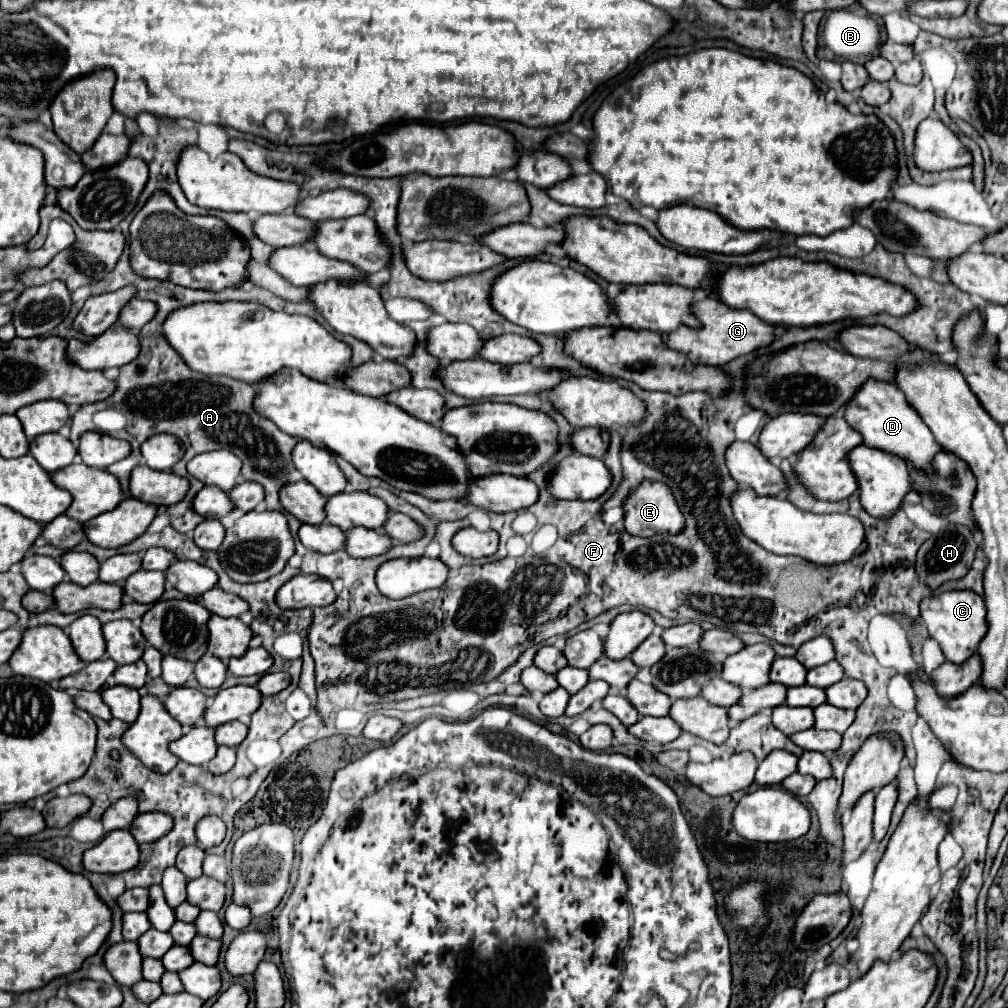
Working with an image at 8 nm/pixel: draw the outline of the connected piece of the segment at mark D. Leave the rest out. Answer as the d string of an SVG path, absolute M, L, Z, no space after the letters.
M864 381L864 385L856 389L856 397L844 405L844 419L862 435L866 445L886 449L906 461L912 461L912 465L920 469L930 469L932 455L942 449L918 413L906 403L904 393L894 383L888 385L888 381Z

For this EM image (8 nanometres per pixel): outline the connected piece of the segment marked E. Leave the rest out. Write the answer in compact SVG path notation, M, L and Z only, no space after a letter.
M642 481L638 487L630 491L630 495L624 499L624 529L630 535L638 537L652 537L656 533L680 533L684 529L684 517L676 505L676 499L668 485L660 481Z

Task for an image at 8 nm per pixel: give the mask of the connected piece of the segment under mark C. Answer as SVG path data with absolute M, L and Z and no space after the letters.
M952 589L952 591L942 591L938 595L924 597L920 603L920 617L930 637L938 641L944 657L956 665L964 663L970 655L974 655L974 651L978 649L978 643L986 635L984 599L970 589Z

